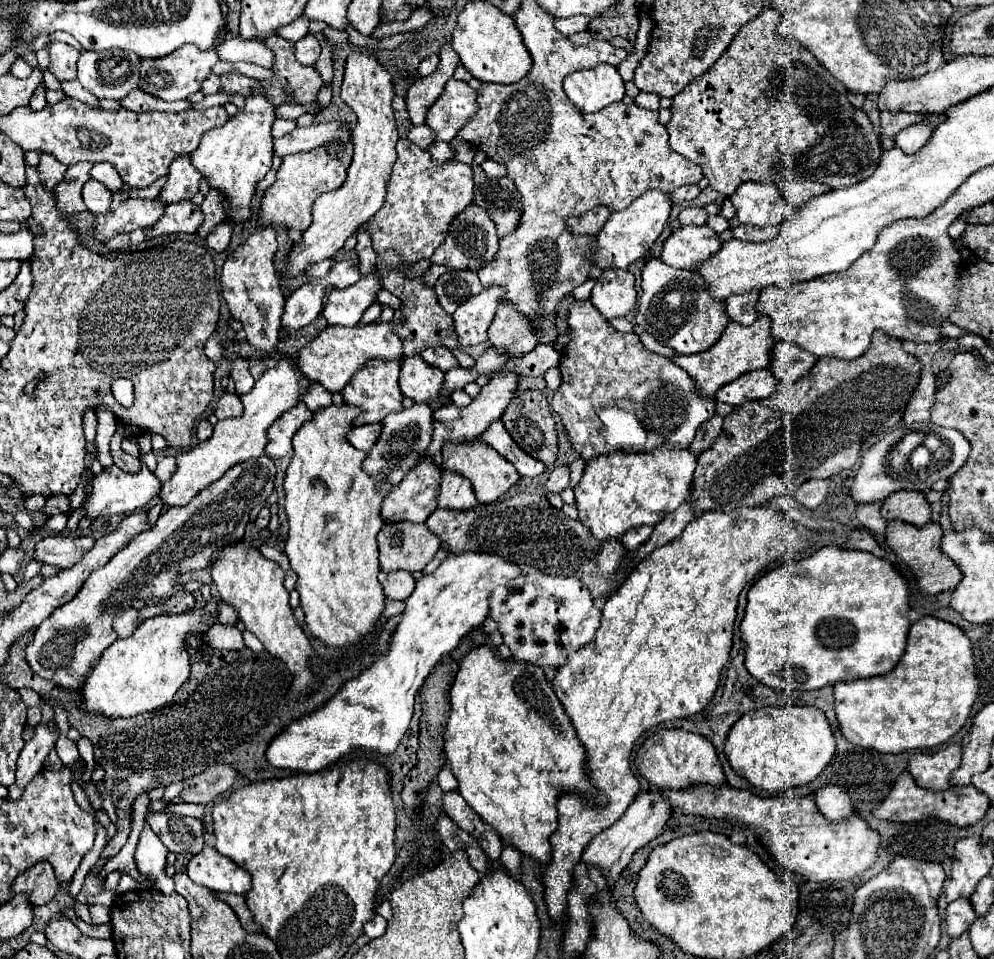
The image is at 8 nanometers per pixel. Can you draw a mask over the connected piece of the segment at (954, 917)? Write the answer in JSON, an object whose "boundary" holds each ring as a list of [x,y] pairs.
{"boundary":[[[958,898],[956,902],[948,904],[946,930],[950,938],[958,938],[962,932],[966,932],[974,920],[976,920],[976,912],[972,910],[972,904],[968,898]]]}

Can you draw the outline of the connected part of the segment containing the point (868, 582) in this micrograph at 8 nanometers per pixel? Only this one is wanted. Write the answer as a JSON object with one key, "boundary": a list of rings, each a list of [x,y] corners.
{"boundary":[[[826,546],[820,548],[818,552],[814,552],[812,556],[798,560],[798,562],[786,562],[780,564],[778,568],[766,572],[764,576],[760,576],[750,592],[748,592],[748,606],[746,606],[746,614],[744,620],[740,624],[740,632],[742,632],[742,640],[748,646],[746,650],[746,668],[748,672],[762,684],[770,686],[770,688],[782,688],[782,690],[818,690],[824,688],[828,684],[836,684],[836,682],[852,682],[852,680],[862,680],[862,678],[872,678],[878,674],[886,674],[890,672],[900,656],[904,654],[906,648],[906,636],[908,636],[908,628],[910,628],[910,620],[908,620],[908,586],[906,580],[894,570],[892,564],[888,564],[882,558],[876,558],[874,554],[868,552],[860,552],[860,550],[844,550],[838,546]]]}

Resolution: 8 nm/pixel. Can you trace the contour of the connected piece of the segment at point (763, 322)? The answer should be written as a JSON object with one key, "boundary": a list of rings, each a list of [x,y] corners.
{"boundary":[[[760,316],[752,326],[742,326],[738,322],[728,322],[722,336],[718,338],[718,342],[712,348],[708,348],[700,354],[674,356],[672,362],[678,364],[680,368],[684,368],[696,380],[696,384],[698,384],[700,392],[704,392],[704,396],[714,398],[714,392],[718,388],[722,388],[724,384],[736,380],[744,372],[770,368],[774,346],[776,346],[776,338],[770,334],[770,318]]]}

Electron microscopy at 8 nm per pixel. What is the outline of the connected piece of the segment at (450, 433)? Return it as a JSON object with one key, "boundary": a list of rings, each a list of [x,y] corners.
{"boundary":[[[502,372],[502,374],[496,374],[494,378],[490,378],[490,382],[480,390],[480,394],[466,406],[466,408],[456,408],[454,404],[450,406],[442,406],[440,410],[434,412],[436,416],[436,422],[434,422],[434,436],[432,436],[432,444],[428,446],[428,450],[424,452],[424,456],[432,456],[436,460],[436,464],[442,462],[442,444],[446,440],[472,440],[476,436],[480,436],[494,420],[498,420],[508,402],[514,398],[516,394],[516,388],[518,388],[518,380],[520,376],[516,372]]]}

